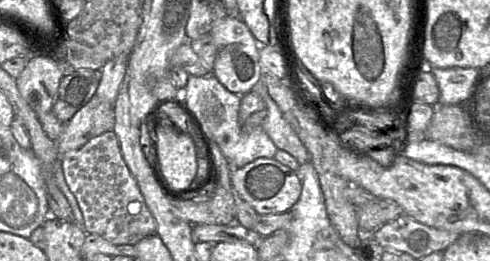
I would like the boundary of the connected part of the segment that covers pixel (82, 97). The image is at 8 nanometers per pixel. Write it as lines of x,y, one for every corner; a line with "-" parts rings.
67,70
59,83
56,100
51,110
53,114
62,123
67,123
81,107
90,101
100,80
100,70

